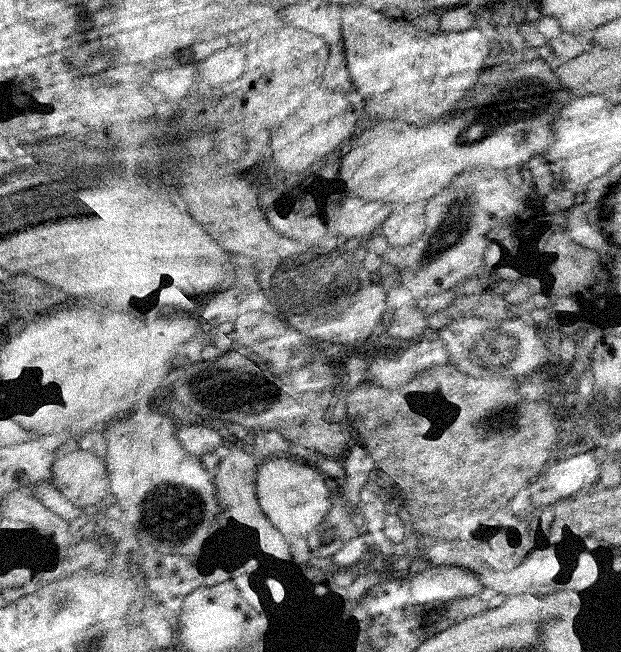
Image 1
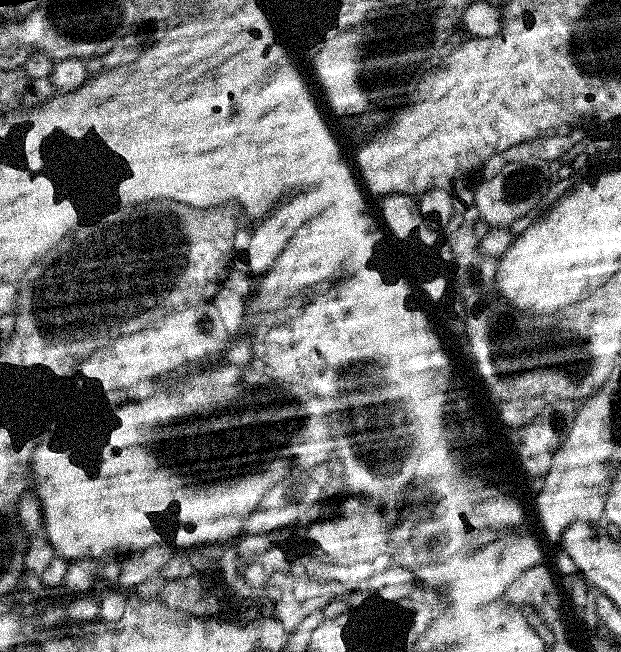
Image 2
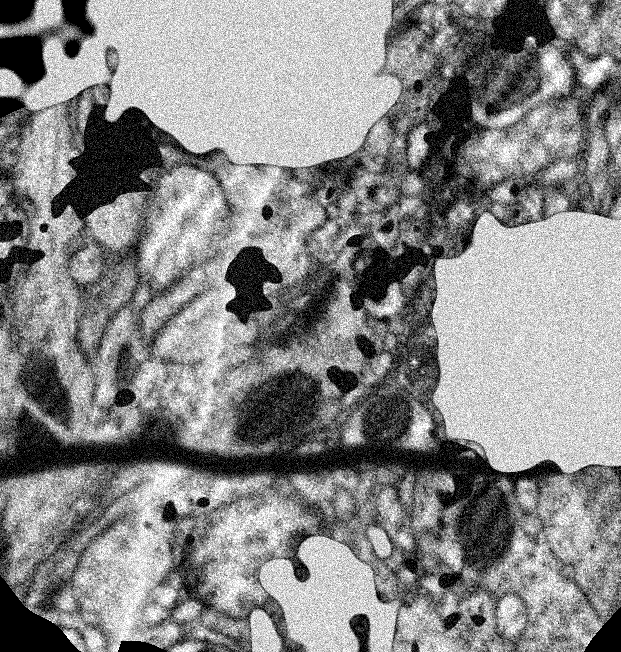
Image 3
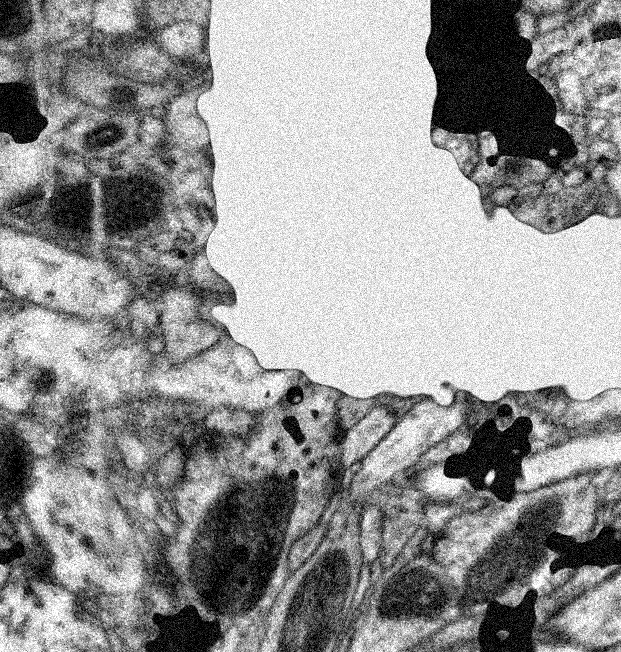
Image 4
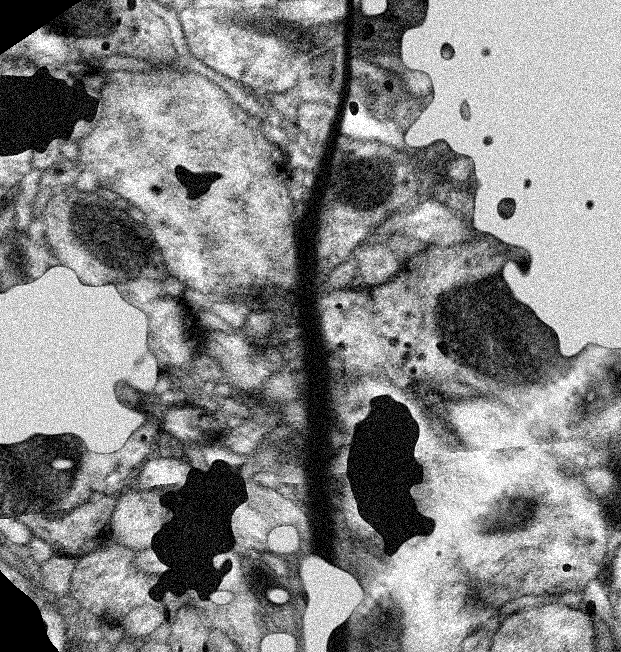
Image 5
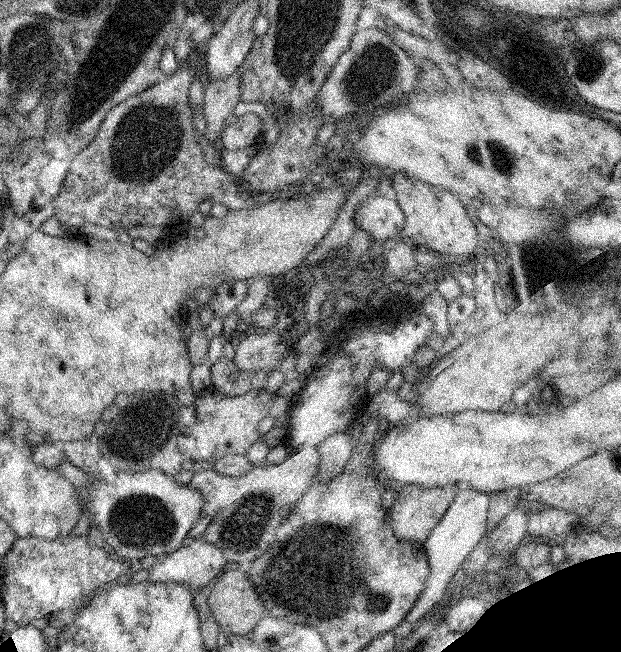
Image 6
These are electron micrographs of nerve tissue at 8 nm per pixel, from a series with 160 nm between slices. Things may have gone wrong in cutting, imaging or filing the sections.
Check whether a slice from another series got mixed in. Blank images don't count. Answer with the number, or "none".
2

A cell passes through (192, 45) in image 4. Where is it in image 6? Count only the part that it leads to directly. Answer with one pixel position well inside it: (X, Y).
(461, 527)

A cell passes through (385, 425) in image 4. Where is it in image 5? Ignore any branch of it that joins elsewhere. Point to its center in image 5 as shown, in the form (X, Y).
(378, 265)

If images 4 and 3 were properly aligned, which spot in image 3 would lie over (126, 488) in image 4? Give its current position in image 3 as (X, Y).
(398, 576)

